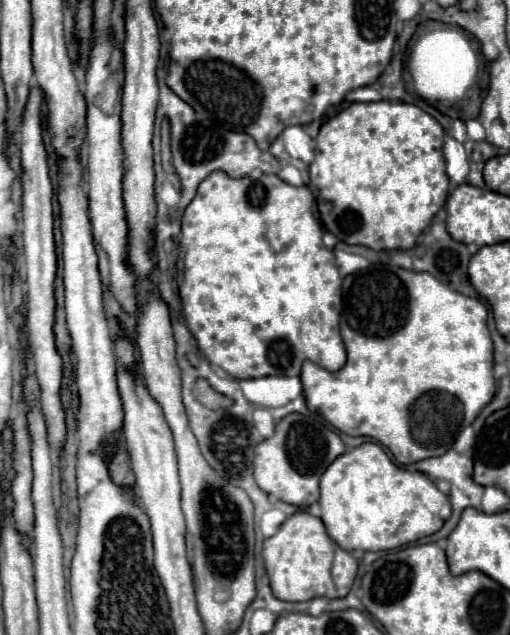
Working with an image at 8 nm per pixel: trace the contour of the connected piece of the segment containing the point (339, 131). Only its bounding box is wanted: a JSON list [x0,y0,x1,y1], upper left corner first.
[310,100,448,251]

